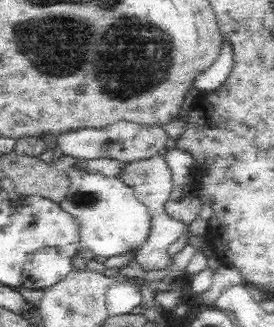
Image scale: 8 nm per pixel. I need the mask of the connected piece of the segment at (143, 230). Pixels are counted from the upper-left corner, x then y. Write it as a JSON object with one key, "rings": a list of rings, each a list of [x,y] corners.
{"rings":[[[61,154],[61,164],[70,180],[67,196],[59,203],[79,226],[81,248],[101,258],[136,254],[150,234],[151,217],[147,207],[134,195],[129,186],[117,177],[107,177],[73,170],[73,158]]]}

